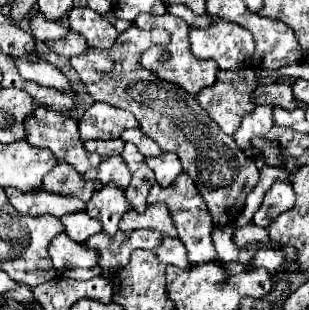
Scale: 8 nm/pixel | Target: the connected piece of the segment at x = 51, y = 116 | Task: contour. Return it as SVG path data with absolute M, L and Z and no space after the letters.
M36 107L26 121L26 141L34 147L48 147L58 161L70 165L86 161L78 123L60 111Z

